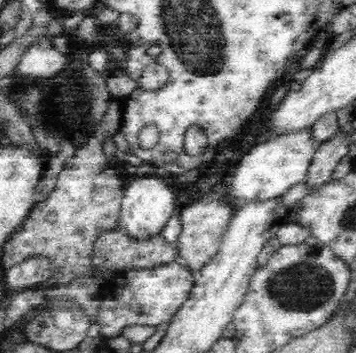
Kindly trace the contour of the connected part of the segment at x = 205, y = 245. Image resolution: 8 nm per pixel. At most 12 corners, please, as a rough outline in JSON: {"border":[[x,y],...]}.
{"border":[[224,201],[179,208],[175,257],[193,274],[218,253]]}

